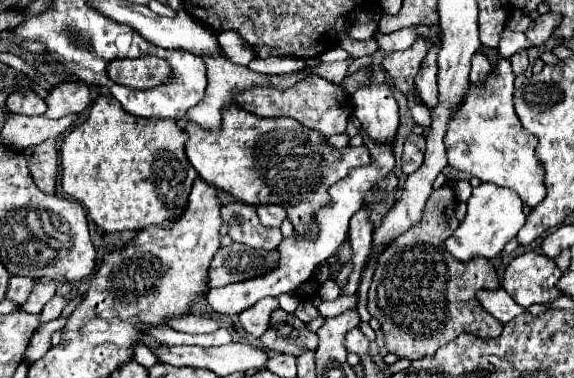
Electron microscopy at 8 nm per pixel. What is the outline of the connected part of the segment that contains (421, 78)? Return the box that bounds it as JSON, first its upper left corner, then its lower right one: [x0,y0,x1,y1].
[415,38,439,112]

